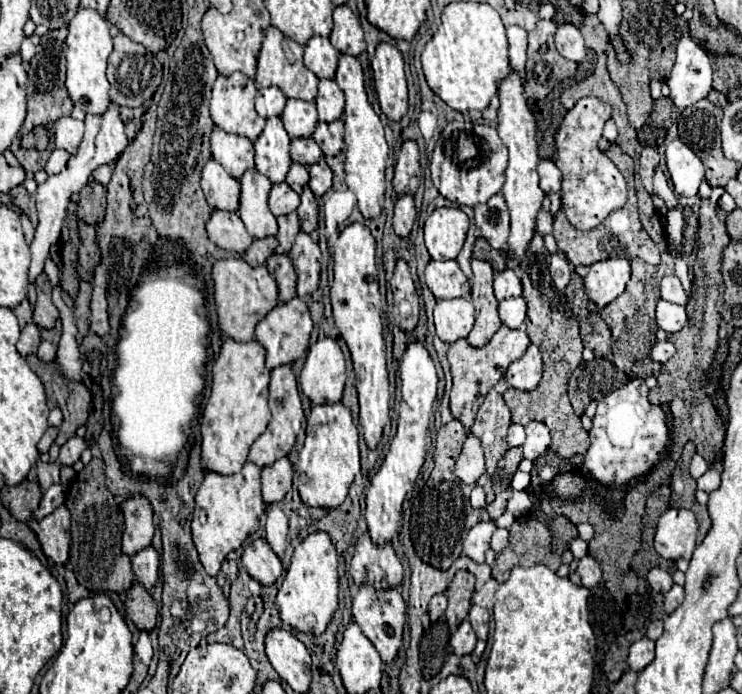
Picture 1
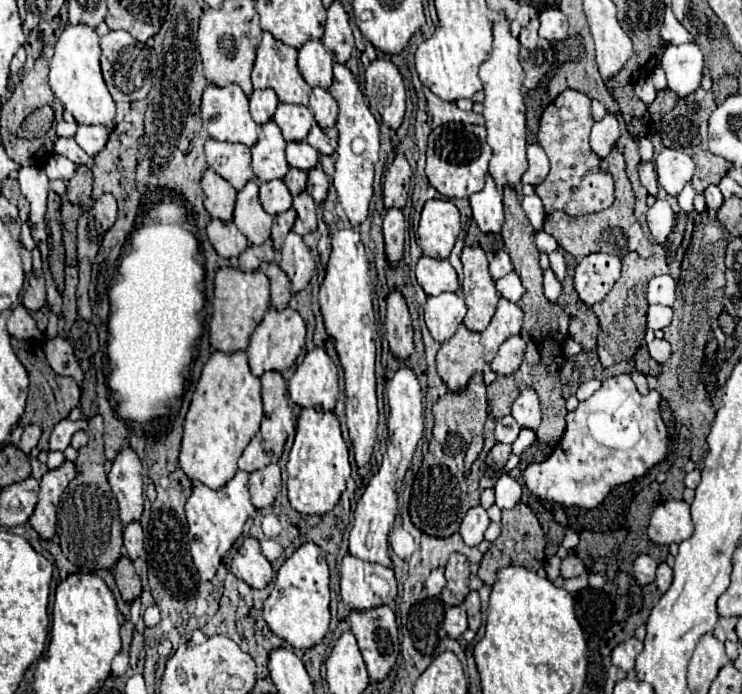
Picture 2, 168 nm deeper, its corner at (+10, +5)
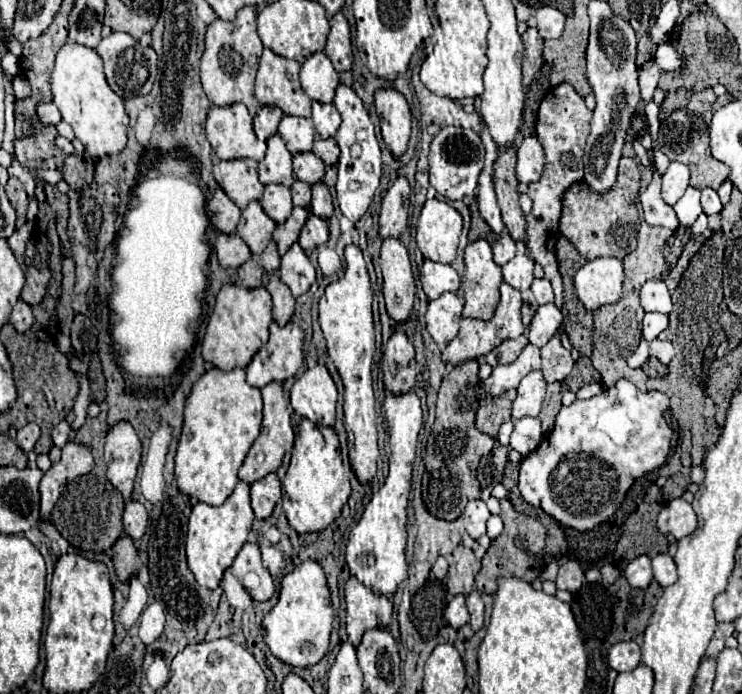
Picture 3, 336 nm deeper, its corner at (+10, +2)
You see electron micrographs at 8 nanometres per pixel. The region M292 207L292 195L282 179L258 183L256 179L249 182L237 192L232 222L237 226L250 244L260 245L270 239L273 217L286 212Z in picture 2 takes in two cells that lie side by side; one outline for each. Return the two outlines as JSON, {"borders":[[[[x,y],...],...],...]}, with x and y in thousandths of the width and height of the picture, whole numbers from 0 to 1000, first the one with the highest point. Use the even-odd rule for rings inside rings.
{"borders":[[[[345,258],[319,277],[313,320],[337,352],[350,353],[364,344],[368,311],[360,308],[350,294],[350,264]]],[[[380,258],[350,264],[350,294],[365,311],[371,313],[394,298],[394,281]]]]}

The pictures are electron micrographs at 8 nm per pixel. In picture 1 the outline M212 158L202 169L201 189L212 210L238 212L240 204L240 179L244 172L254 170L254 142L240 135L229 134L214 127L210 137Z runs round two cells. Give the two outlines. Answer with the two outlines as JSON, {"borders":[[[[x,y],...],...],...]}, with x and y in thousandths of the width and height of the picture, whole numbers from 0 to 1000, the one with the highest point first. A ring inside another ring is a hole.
{"borders":[[[[288,183],[283,197],[286,228],[301,239],[301,244],[323,259],[329,248],[342,245],[342,205],[323,195],[309,193]]],[[[284,228],[274,241],[270,265],[286,303],[321,305],[323,259],[314,258],[290,229]]]]}

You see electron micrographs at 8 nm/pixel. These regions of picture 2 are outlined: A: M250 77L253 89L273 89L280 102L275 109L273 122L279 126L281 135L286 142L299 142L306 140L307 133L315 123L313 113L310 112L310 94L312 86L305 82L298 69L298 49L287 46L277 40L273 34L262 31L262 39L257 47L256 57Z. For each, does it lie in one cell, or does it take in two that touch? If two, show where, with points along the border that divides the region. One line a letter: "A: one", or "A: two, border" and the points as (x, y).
A: two, border (280, 101), (299, 103), (307, 107)

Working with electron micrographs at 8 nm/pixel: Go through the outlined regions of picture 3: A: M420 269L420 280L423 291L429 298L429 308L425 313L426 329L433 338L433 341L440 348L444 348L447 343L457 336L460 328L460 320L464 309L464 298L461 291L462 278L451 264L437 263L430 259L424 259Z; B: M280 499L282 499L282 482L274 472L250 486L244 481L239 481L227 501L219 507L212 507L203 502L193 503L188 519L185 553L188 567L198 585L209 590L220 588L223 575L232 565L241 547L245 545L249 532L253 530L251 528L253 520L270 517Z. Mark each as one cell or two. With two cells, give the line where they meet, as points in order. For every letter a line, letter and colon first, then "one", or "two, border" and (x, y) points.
A: two, border (458, 293), (447, 291), (437, 298), (429, 300)
B: two, border (250, 486), (249, 503), (255, 517)

